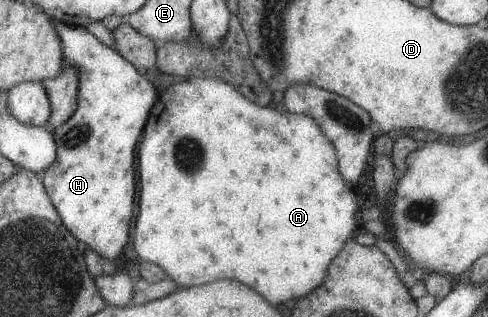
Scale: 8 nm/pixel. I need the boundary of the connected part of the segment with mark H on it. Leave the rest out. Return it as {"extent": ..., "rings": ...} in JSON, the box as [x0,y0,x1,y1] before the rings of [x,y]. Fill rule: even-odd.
{"extent":[41,20,157,259],"rings":[[[52,20],[51,25],[58,35],[61,44],[62,57],[64,65],[74,66],[76,68],[77,81],[77,103],[75,111],[65,123],[56,127],[52,131],[54,142],[56,145],[55,161],[44,171],[41,183],[43,184],[45,193],[48,195],[52,206],[57,210],[59,219],[67,228],[67,231],[81,243],[85,243],[86,247],[98,253],[101,257],[114,259],[120,253],[121,249],[129,239],[129,221],[133,215],[133,205],[135,205],[135,143],[139,141],[143,125],[147,121],[151,108],[155,103],[157,93],[153,85],[145,80],[126,59],[123,59],[115,50],[103,45],[94,35],[91,35],[85,28],[79,26],[70,26],[61,22]]]}

